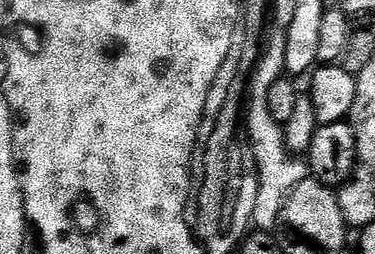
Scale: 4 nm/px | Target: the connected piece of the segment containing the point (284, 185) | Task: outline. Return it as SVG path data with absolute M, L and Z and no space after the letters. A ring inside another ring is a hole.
M272 27L269 38L265 40L252 77L248 83L249 99L245 110L248 144L251 145L258 170L257 201L254 203L252 225L258 231L274 231L278 227L280 211L292 189L301 181L308 179L309 169L306 163L290 153L284 142L283 127L279 125L269 111L269 89L273 83L282 79L285 68L285 38L286 29Z

